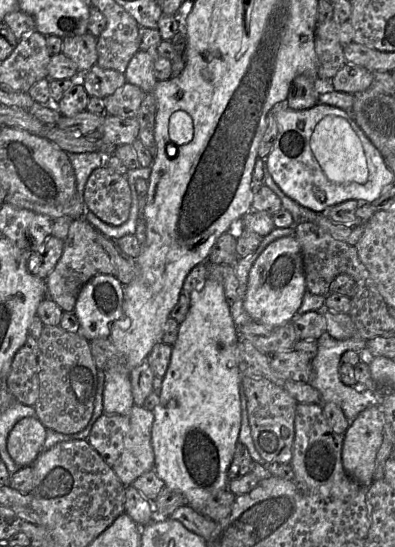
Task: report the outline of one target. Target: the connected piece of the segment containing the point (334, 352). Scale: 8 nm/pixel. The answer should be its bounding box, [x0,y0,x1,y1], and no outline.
[310,332,378,425]

